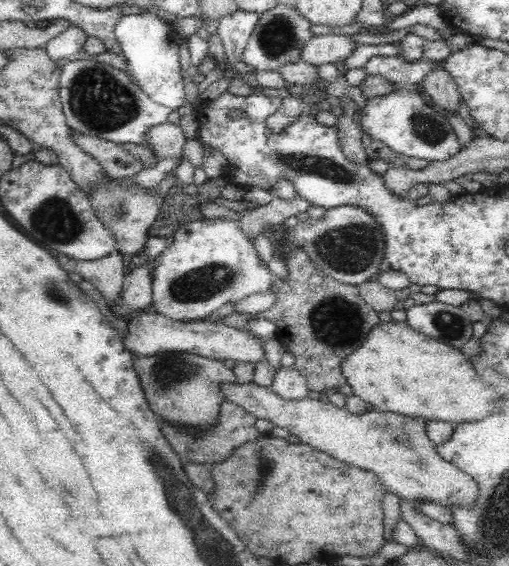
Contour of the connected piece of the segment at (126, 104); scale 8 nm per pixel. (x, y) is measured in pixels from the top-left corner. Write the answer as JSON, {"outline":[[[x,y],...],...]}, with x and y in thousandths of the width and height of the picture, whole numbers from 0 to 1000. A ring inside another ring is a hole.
{"outline":[[[161,104],[138,106],[114,133],[114,170],[122,186],[124,203],[130,219],[147,231],[202,244],[222,253],[263,251],[299,260],[291,247],[285,247],[285,233],[305,219],[320,217],[334,201],[334,191],[326,186],[314,187],[301,173],[277,155],[263,152],[250,134],[224,118],[193,111],[193,106]]]}

